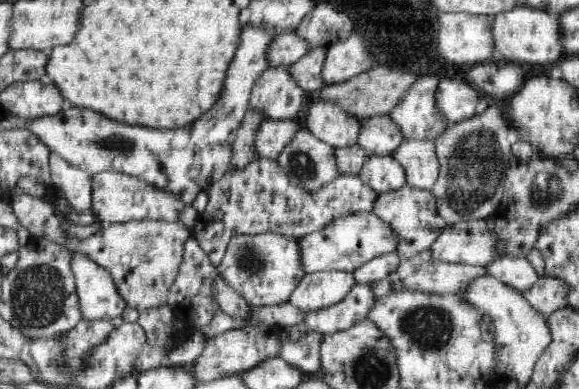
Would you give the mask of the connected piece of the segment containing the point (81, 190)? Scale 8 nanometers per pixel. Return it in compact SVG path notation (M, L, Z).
M56 152L49 153L50 179L61 191L73 211L85 214L91 212L92 183L91 175L70 165Z

